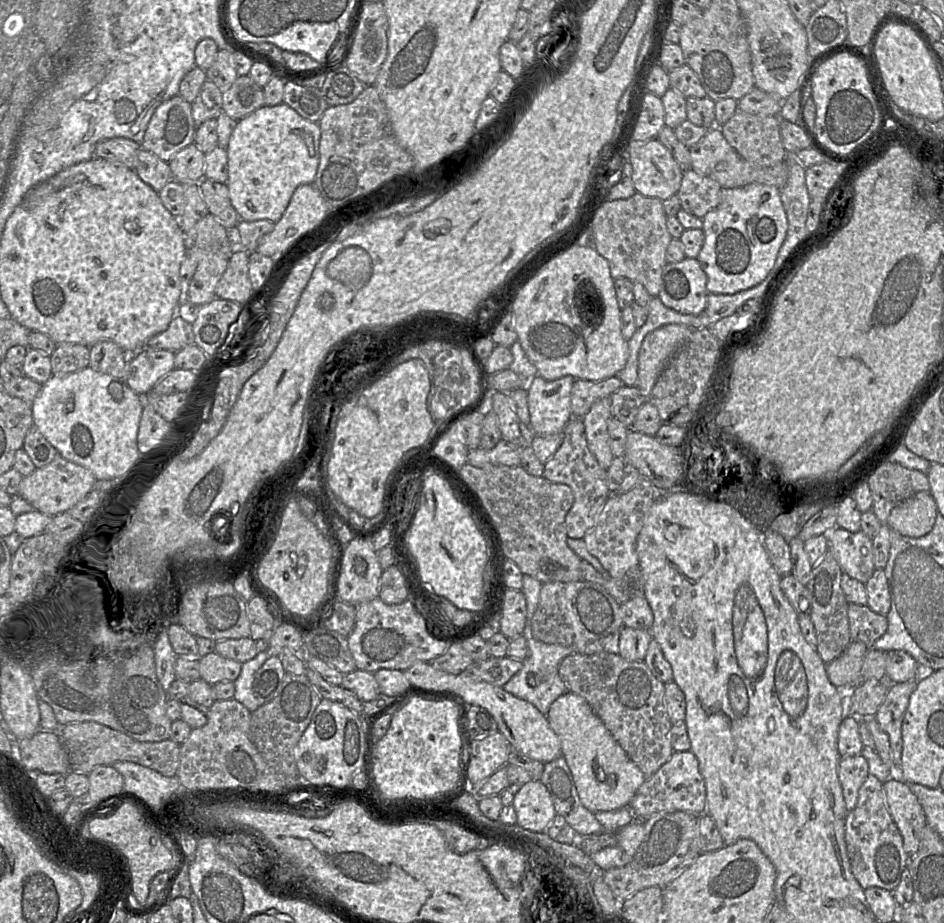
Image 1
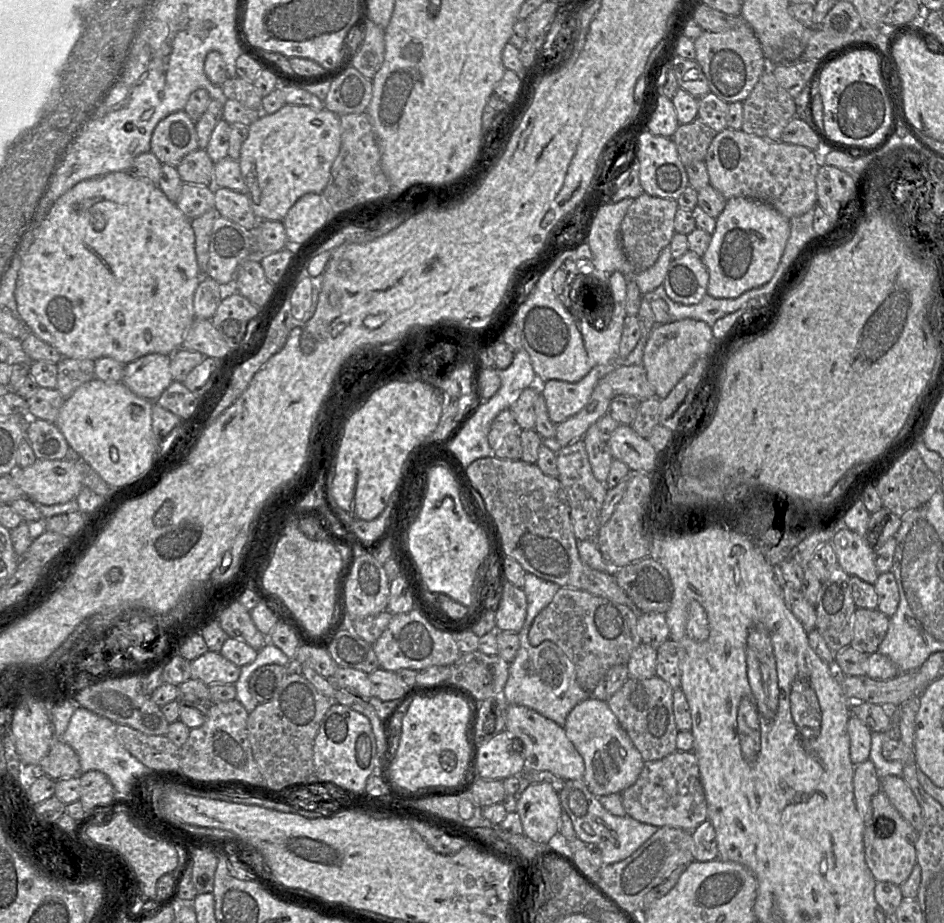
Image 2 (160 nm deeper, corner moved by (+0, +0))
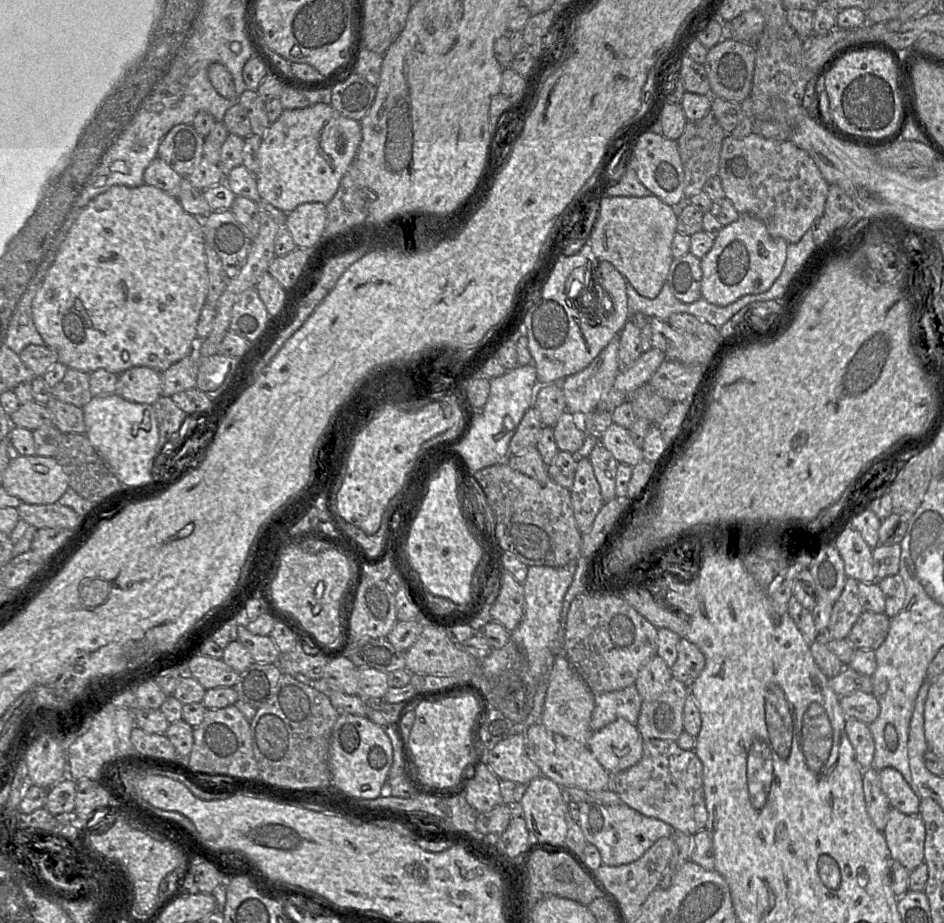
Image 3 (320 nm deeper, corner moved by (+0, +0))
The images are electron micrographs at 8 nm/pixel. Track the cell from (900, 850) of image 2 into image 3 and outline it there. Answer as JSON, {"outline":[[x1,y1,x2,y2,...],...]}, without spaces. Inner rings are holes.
{"outline":[[891,807,882,832,891,857,912,872,924,862,925,825,920,815,906,815]]}

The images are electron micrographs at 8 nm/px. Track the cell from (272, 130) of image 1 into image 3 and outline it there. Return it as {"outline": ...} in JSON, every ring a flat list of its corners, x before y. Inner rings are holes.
{"outline":[[317,103,306,108,285,109,279,118,271,123,269,129,262,137,262,142,258,151,259,168,255,174,255,179,260,198,285,213,292,212,297,206,304,203,315,202,327,204,334,197,344,173,354,161,361,140,362,132,359,121,343,116,330,104]]}

